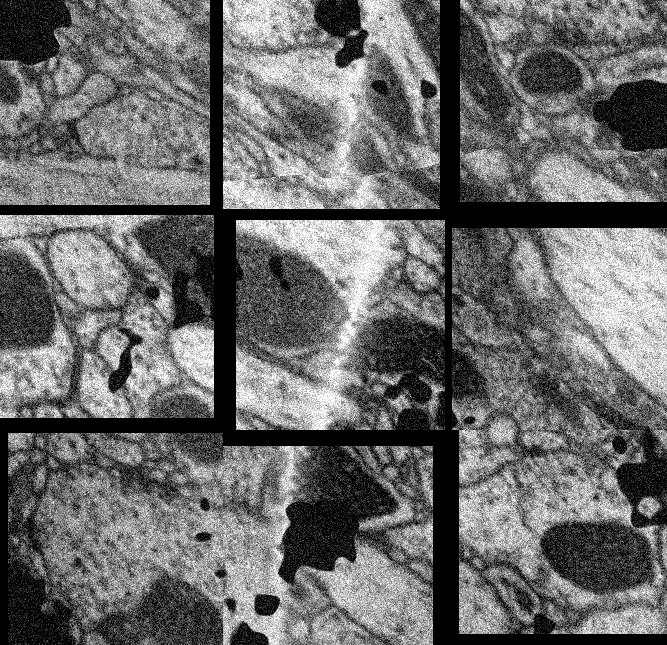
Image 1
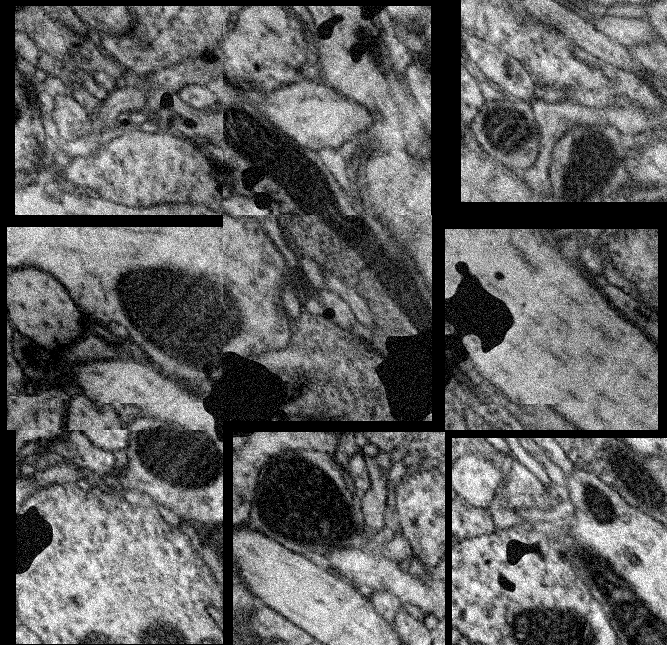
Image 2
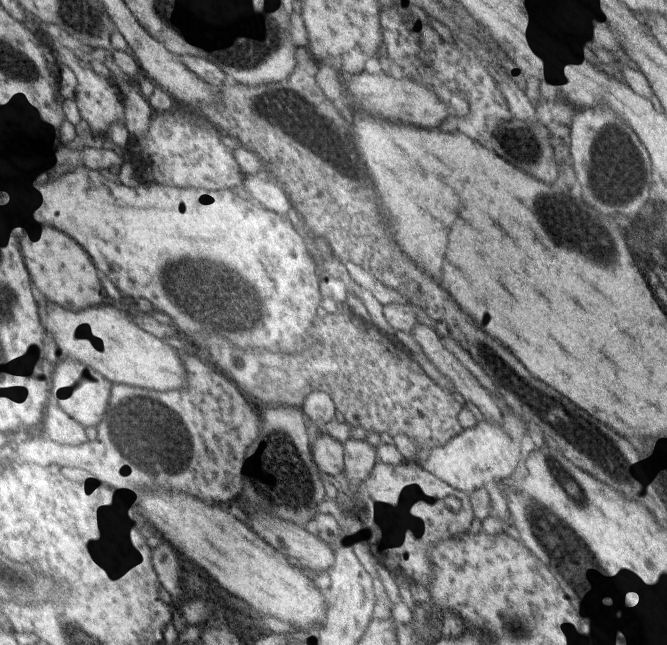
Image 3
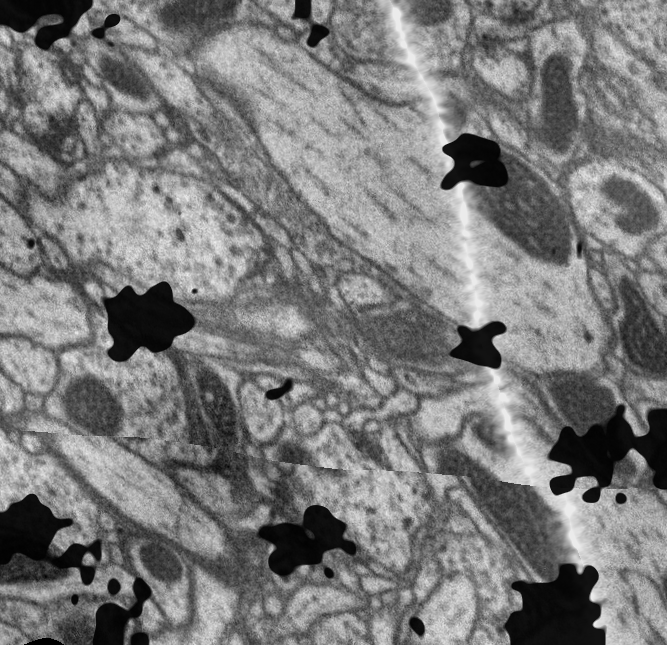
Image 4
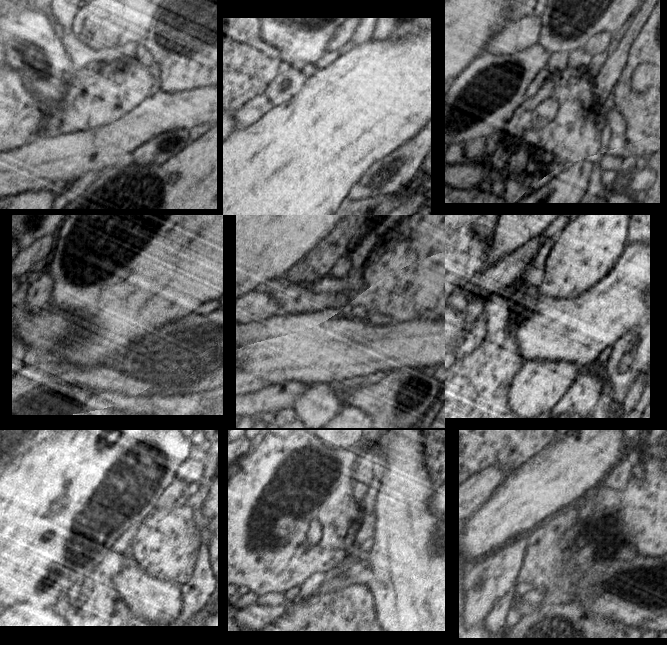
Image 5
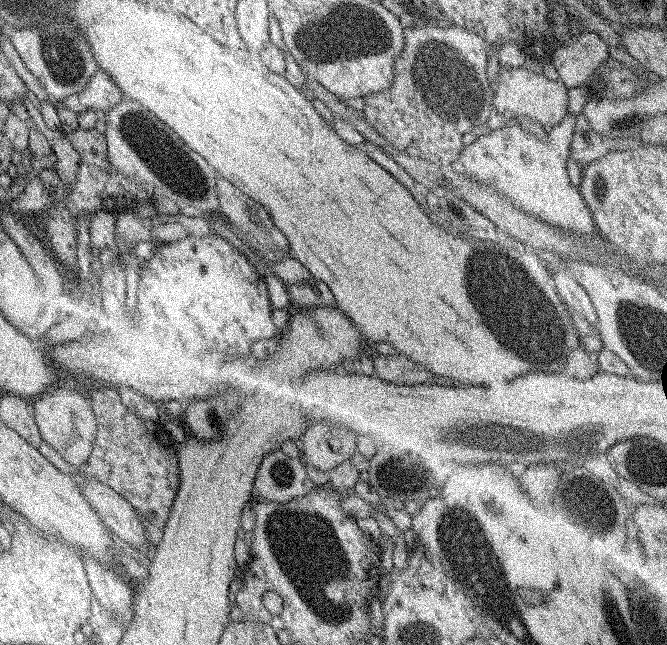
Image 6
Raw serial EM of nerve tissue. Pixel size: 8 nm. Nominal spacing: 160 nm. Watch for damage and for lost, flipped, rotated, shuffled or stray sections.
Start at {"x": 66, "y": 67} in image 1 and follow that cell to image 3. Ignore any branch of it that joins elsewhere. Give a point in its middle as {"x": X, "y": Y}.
{"x": 98, "y": 99}

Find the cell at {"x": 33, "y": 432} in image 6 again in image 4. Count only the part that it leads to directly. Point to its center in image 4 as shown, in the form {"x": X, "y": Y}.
{"x": 9, "y": 398}

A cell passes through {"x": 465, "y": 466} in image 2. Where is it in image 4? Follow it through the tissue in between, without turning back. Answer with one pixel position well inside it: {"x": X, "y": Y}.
{"x": 439, "y": 419}

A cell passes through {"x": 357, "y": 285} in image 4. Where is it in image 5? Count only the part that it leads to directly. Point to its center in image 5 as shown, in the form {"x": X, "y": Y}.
{"x": 255, "y": 306}

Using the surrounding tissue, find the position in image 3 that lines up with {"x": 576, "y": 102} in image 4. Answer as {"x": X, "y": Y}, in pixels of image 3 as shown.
{"x": 636, "y": 139}

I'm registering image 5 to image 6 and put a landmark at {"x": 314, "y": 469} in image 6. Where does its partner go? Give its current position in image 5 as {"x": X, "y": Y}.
{"x": 313, "y": 418}

